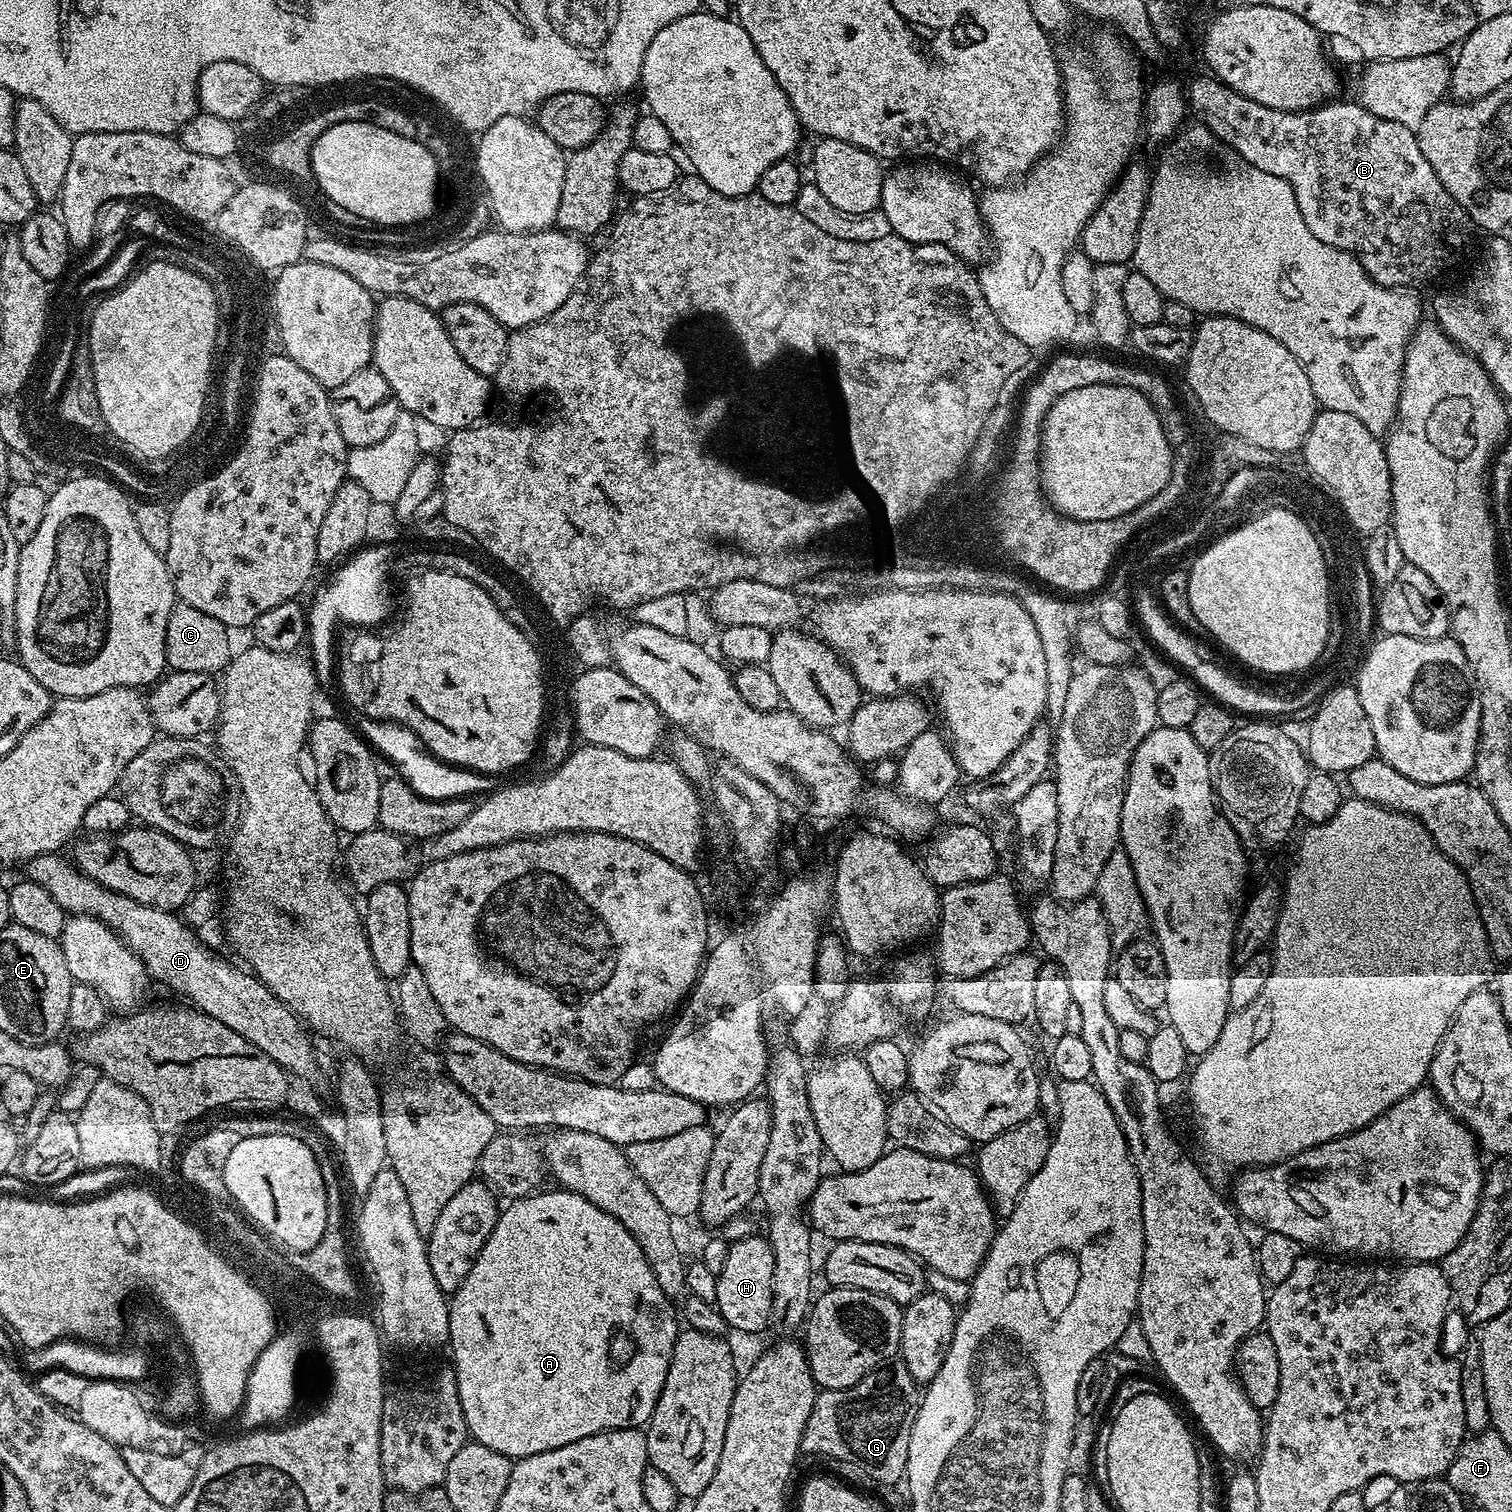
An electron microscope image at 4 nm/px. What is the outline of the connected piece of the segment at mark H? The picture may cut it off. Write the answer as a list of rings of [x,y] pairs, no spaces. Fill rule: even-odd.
[[[753,1234],[734,1240],[729,1243],[726,1254],[726,1266],[717,1275],[718,1298],[714,1305],[716,1311],[722,1314],[722,1318],[729,1329],[737,1328],[740,1332],[760,1332],[764,1327],[769,1327],[772,1319],[772,1279],[774,1278],[774,1250],[770,1242],[763,1235]]]

